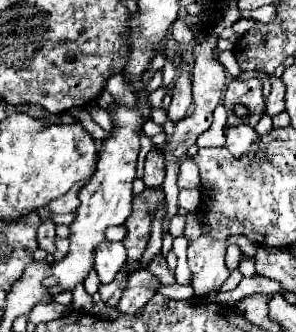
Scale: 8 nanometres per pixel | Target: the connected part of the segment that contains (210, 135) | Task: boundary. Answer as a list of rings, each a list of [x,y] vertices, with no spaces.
[[[219,105],[215,109],[213,125],[203,135],[199,135],[197,147],[221,147],[221,145],[225,145],[225,135],[223,135],[225,121],[227,121],[227,111],[225,111],[223,105]]]

